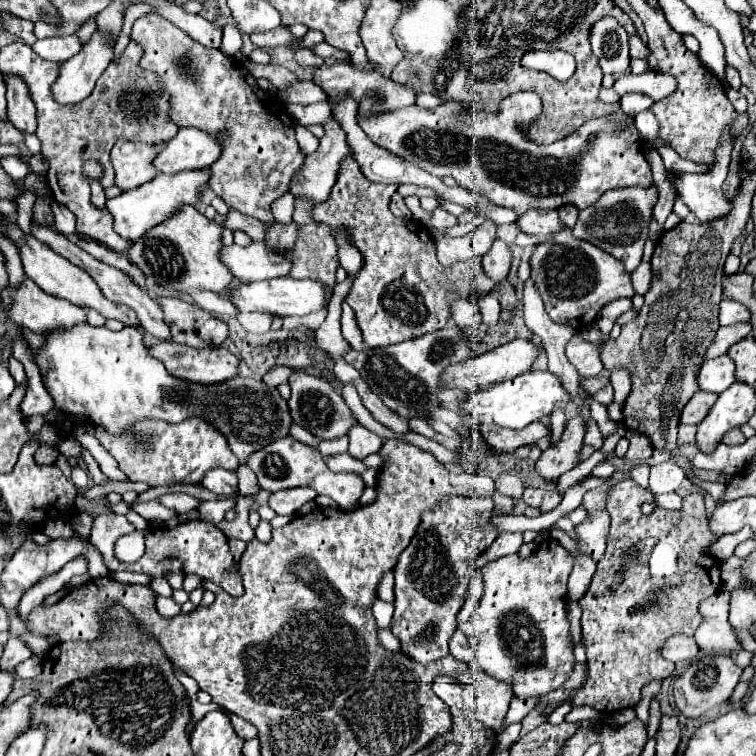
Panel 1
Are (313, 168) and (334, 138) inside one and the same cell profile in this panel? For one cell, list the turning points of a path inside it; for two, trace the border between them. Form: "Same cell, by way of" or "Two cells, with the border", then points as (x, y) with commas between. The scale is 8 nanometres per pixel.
Same cell, by way of (334, 153)

